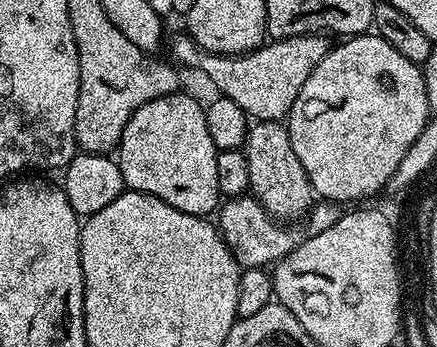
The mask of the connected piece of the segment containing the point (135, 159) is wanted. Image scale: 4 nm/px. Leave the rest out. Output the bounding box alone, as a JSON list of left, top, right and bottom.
[115,91,221,217]

